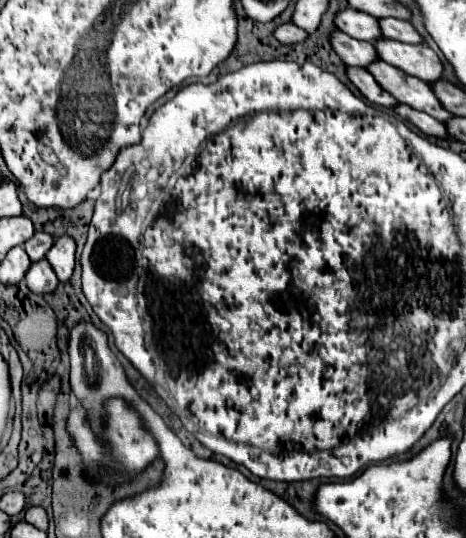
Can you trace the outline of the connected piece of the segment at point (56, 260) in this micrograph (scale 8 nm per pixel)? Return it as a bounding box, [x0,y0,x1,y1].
[46,235,76,281]

